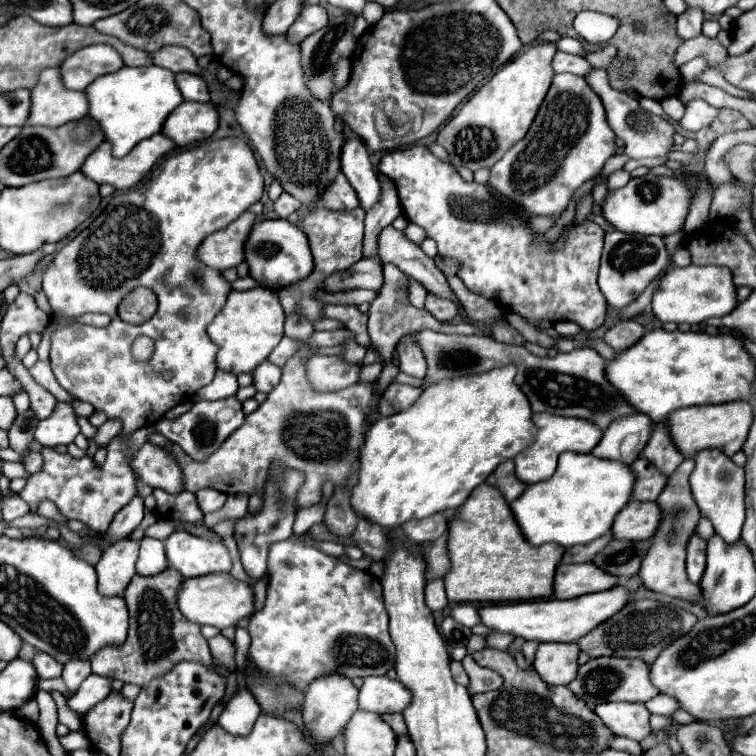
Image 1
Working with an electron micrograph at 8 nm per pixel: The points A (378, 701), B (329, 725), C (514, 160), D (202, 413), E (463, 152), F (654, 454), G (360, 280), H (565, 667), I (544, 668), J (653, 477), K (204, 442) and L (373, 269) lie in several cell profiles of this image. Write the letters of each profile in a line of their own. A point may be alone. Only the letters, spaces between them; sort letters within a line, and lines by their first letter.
A
B
C
D K
E
F
G L
H I
J

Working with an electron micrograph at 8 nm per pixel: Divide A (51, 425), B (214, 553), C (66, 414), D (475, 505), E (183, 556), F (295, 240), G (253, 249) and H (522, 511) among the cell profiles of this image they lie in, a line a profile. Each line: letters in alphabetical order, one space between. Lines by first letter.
A C
B E
D
F G
H

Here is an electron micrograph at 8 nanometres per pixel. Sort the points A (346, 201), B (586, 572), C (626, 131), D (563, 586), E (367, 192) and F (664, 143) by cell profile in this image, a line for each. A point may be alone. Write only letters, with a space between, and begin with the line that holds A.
A
B D
C F
E

